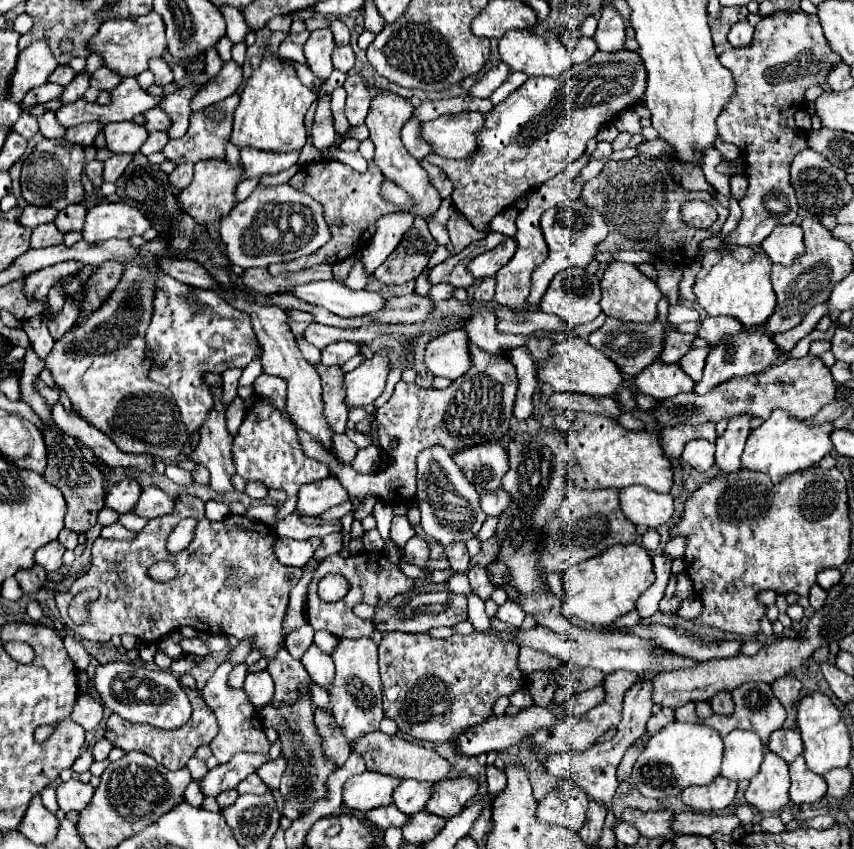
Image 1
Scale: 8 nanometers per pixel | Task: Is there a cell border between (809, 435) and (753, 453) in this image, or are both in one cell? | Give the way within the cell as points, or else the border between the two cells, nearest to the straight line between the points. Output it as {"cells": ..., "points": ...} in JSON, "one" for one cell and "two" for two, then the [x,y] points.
{"cells":"one","points":[[781,441]]}

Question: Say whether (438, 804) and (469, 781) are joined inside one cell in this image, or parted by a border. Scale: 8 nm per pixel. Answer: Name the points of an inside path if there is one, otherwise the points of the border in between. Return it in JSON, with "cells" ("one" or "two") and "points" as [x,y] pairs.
{"cells":"one","points":[[443,792]]}

